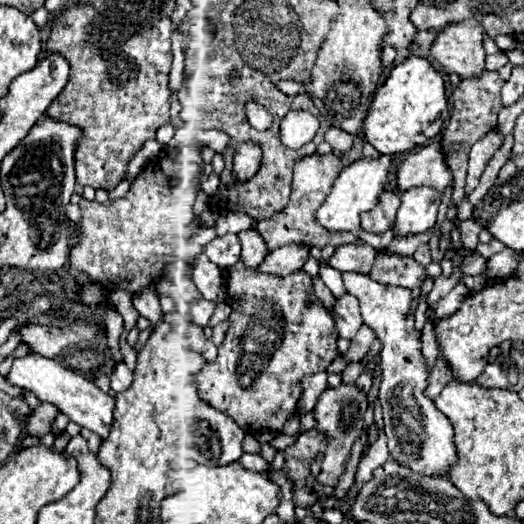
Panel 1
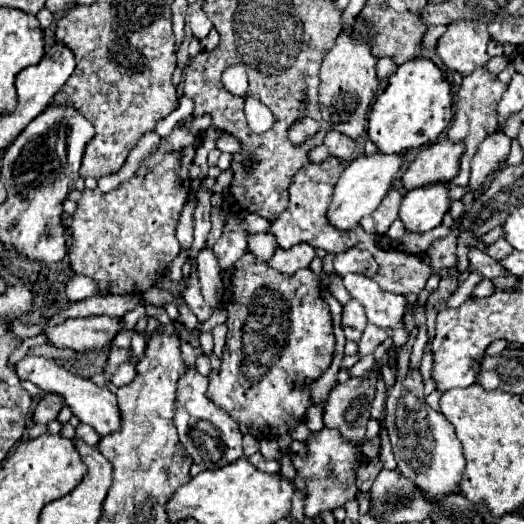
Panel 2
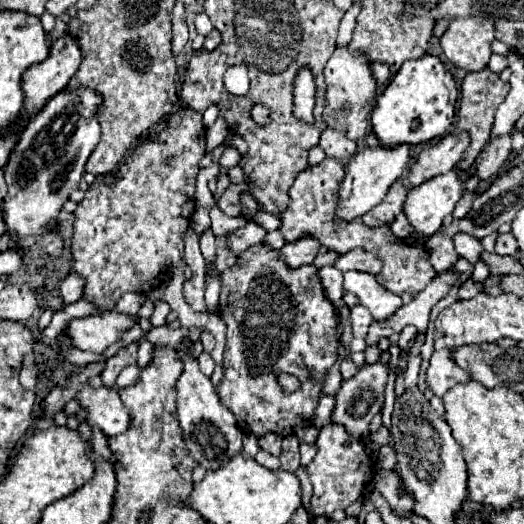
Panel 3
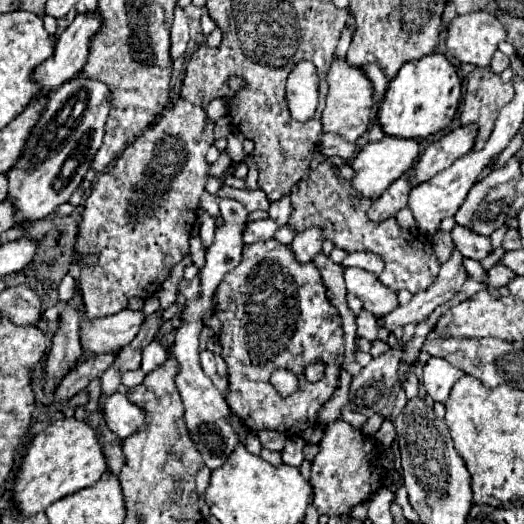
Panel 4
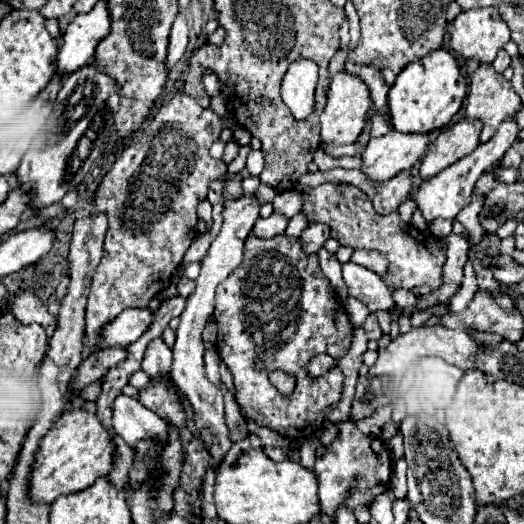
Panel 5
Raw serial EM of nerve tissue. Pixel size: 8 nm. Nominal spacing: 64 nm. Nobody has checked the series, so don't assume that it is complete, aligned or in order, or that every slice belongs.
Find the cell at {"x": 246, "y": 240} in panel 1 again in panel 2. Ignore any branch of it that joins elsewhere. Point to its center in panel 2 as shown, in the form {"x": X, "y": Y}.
{"x": 263, "y": 246}

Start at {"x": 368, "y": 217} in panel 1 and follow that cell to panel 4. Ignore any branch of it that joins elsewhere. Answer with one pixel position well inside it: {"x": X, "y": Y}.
{"x": 395, "y": 199}

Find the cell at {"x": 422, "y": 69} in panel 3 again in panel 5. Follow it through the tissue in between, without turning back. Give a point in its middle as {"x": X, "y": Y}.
{"x": 425, "y": 98}

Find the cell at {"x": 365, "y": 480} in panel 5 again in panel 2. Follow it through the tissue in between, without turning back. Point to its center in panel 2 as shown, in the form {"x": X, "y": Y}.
{"x": 329, "y": 469}

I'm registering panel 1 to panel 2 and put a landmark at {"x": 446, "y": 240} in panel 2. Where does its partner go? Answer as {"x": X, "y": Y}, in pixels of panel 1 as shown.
{"x": 446, "y": 236}

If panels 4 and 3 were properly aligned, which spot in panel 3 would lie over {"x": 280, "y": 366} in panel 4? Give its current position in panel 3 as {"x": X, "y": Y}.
{"x": 280, "y": 366}

